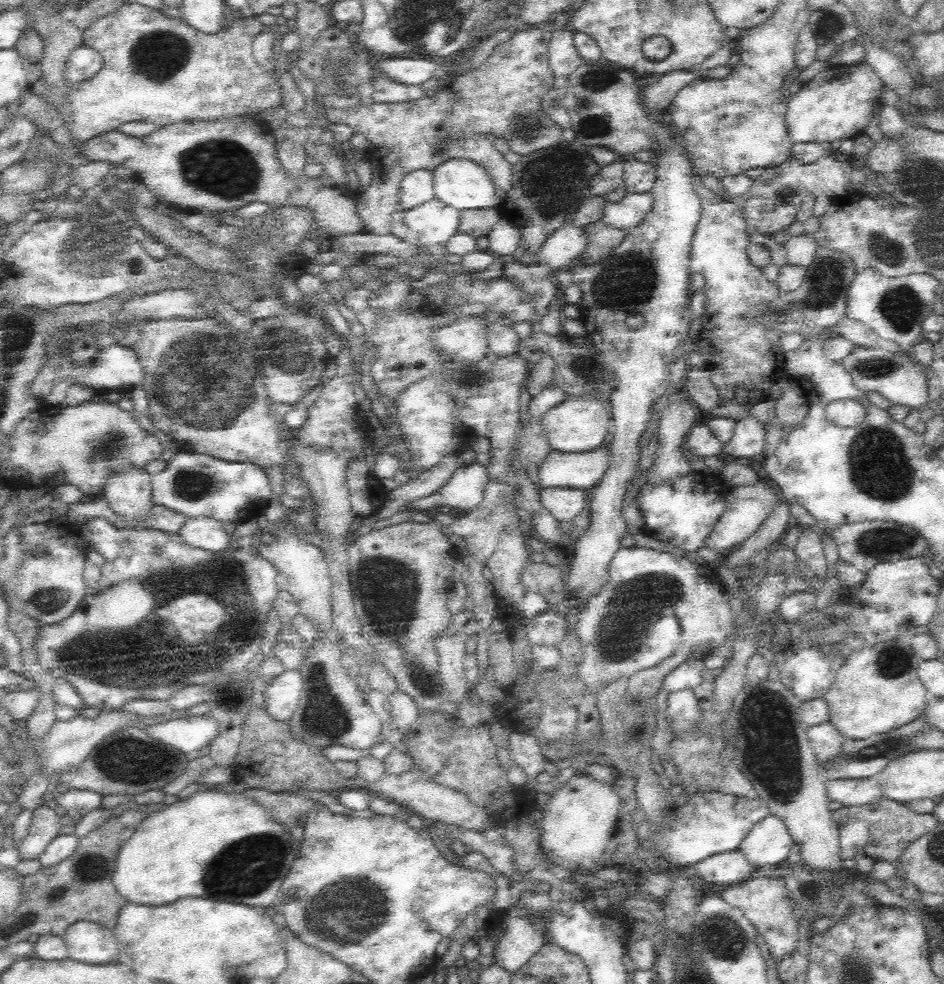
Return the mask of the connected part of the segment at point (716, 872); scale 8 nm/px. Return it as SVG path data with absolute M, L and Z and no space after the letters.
M734 850L728 854L714 854L710 858L704 858L702 862L694 864L690 872L714 884L738 884L748 878L752 868L754 866L748 864L744 854Z

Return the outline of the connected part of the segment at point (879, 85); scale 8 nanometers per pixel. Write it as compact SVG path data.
M866 60L854 66L830 66L816 74L808 84L802 84L798 94L788 94L788 134L792 142L818 142L828 146L834 140L864 134L874 116L874 106L880 104L884 86L884 80Z

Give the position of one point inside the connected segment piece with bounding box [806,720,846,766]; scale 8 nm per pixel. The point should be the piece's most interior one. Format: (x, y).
(826, 741)

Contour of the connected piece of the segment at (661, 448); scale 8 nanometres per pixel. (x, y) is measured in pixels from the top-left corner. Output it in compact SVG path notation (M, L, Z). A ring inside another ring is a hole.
M670 390L670 400L668 400L668 408L662 410L662 416L660 416L660 422L658 422L658 452L656 452L656 460L654 460L654 466L648 472L648 482L646 484L660 484L660 482L666 482L670 478L676 478L676 476L686 476L688 472L692 472L692 464L690 460L684 456L684 448L682 444L686 442L690 430L700 422L700 412L696 408L696 404L688 402L686 396L678 396Z

